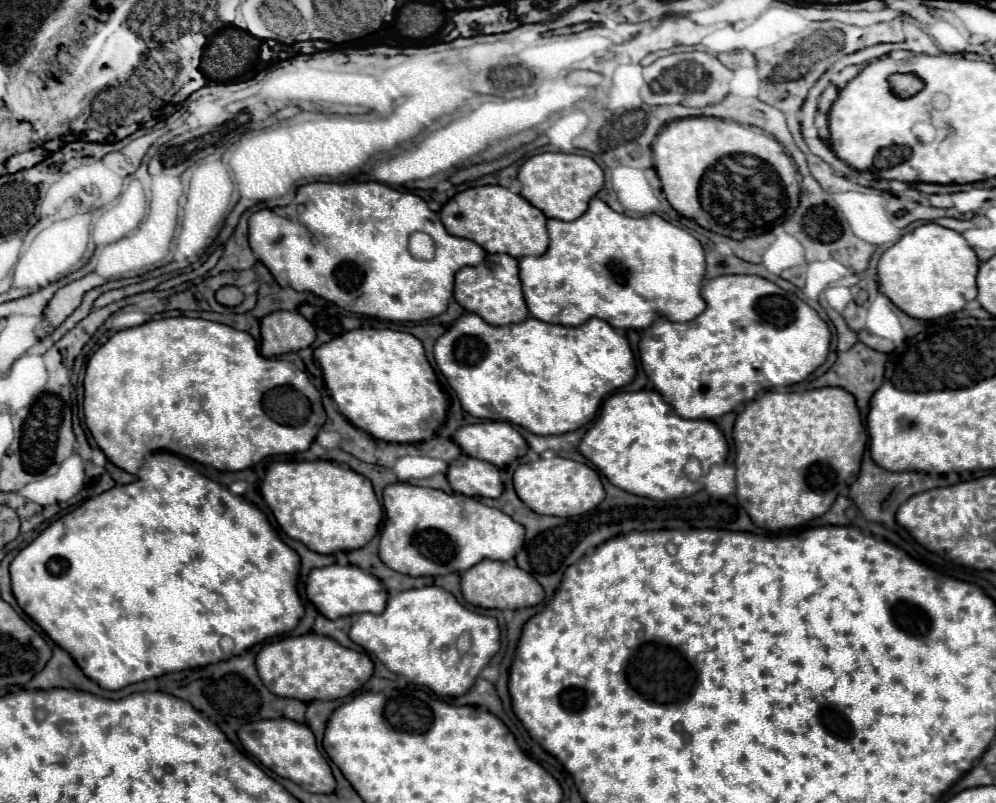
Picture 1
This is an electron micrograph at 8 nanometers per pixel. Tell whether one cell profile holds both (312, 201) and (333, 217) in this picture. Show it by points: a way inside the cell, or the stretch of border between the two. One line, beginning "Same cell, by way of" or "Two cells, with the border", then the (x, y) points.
Same cell, by way of (319, 203)

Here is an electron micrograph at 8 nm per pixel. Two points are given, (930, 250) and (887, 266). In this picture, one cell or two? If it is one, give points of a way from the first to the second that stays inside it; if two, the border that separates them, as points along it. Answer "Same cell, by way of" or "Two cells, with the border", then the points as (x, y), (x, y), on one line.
Same cell, by way of (901, 260)

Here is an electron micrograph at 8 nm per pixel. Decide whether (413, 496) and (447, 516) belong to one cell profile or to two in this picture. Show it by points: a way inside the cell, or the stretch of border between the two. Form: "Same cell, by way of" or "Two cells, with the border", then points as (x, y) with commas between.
Same cell, by way of (429, 512)

